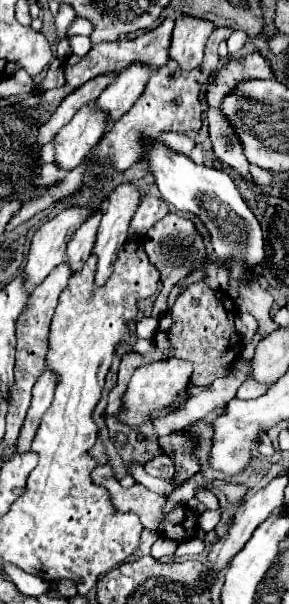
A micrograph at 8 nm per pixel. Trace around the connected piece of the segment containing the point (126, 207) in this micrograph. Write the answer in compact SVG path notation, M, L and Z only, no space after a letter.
M132 183L118 185L110 193L106 207L104 207L102 223L96 233L94 249L92 249L92 253L98 257L96 275L94 275L94 289L102 287L110 279L112 265L116 261L120 247L126 243L128 223L130 223L132 215L136 213L138 203L140 203L140 195Z

